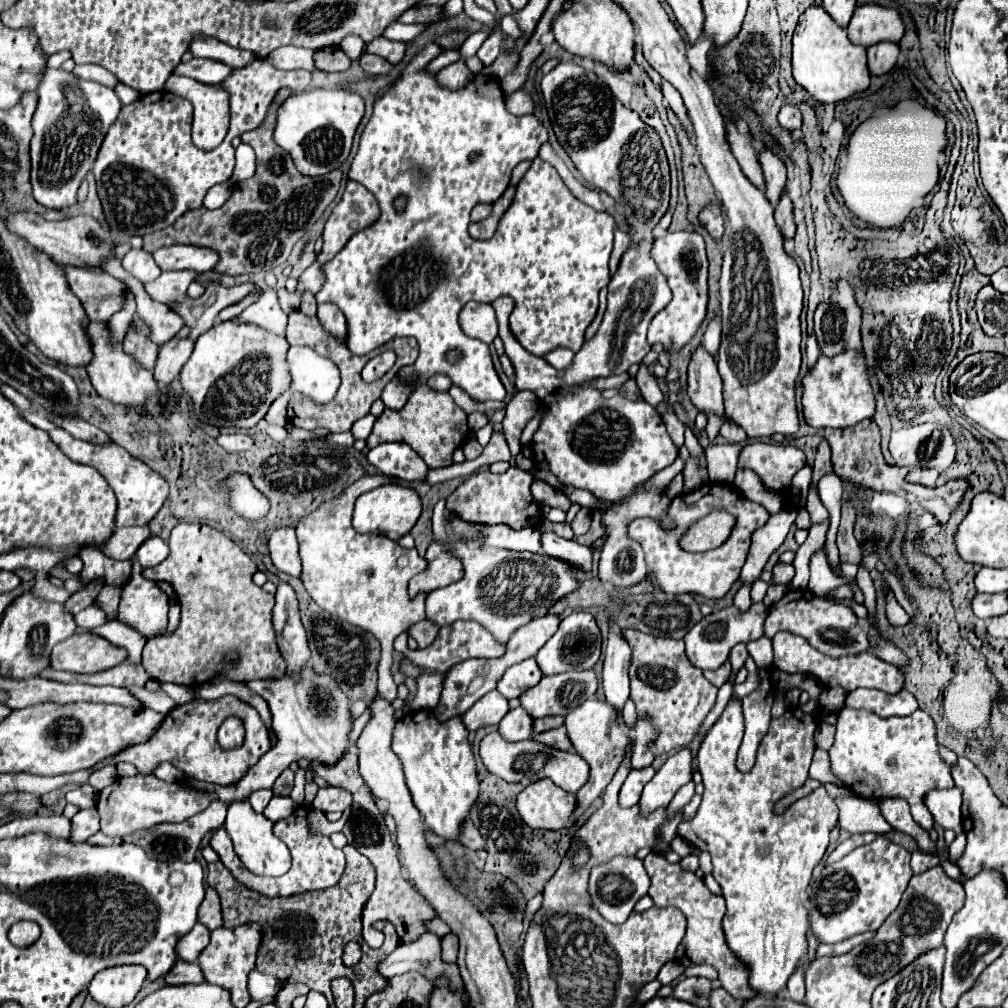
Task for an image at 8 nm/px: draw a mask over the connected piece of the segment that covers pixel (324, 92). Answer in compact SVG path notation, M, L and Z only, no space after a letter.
M310 89L290 95L278 109L274 141L292 157L296 169L304 175L324 175L338 169L352 147L356 127L364 115L360 95L344 89Z

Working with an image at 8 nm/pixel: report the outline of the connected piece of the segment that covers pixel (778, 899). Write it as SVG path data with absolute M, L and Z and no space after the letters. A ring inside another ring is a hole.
M800 707L786 711L784 717L772 719L768 735L760 743L756 765L750 773L740 773L736 769L736 753L740 747L740 731L732 725L734 719L718 719L706 733L704 743L698 749L698 769L704 784L704 799L692 819L678 825L678 837L686 839L692 847L708 851L712 855L712 875L722 887L722 897L726 899L726 915L722 929L726 943L736 959L748 969L748 985L760 995L778 995L786 989L788 979L796 971L800 959L808 951L806 931L808 931L808 885L812 879L812 869L824 857L828 847L830 831L836 827L836 805L828 797L824 786L810 795L792 803L784 813L774 813L774 805L796 791L808 779L808 767L814 755L814 731L818 727L820 713L804 713Z

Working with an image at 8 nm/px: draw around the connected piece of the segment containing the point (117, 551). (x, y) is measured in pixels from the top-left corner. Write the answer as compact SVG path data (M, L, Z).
M122 527L110 537L104 553L114 559L132 557L130 551L134 553L142 545L142 541L148 539L148 533L150 533L148 527Z

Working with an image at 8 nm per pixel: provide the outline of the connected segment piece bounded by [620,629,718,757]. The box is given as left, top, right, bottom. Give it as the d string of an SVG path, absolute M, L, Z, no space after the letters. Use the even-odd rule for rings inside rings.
M620 629L626 643L632 647L630 659L630 689L638 717L656 725L658 737L648 743L648 749L658 757L674 749L688 747L698 735L706 715L712 711L718 695L714 687L698 667L690 665L684 655L684 641L646 635L638 629Z

